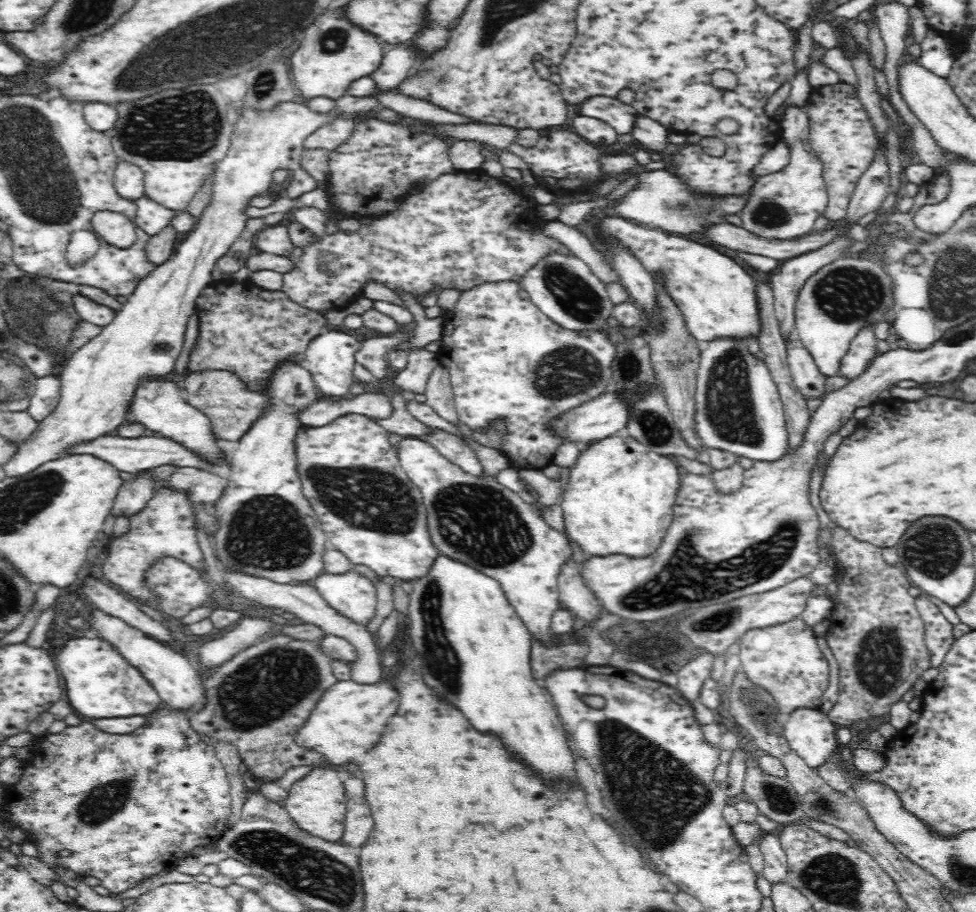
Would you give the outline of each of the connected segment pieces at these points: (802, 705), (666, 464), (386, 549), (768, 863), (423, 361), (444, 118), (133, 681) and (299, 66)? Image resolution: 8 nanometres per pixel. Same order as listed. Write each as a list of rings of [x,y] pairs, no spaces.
[[[792,617],[790,620],[764,628],[748,629],[739,639],[739,670],[761,692],[768,693],[773,698],[773,706],[781,719],[800,709],[815,710],[820,707],[820,698],[829,686],[829,666],[822,650],[818,647],[818,638],[814,629],[808,626],[802,617]]]
[[[630,435],[610,436],[592,446],[581,447],[560,502],[565,538],[588,557],[621,555],[640,559],[652,556],[662,544],[671,525],[681,472],[677,462],[668,458],[668,455],[656,453]]]
[[[352,413],[324,426],[302,426],[295,440],[301,491],[320,521],[327,547],[340,551],[354,565],[368,566],[380,577],[392,576],[400,582],[414,582],[432,570],[432,564],[441,554],[433,547],[428,532],[424,532],[426,509],[422,506],[421,494],[401,471],[388,434],[374,420]]]
[[[766,833],[762,836],[759,846],[765,860],[760,871],[762,878],[768,880],[770,884],[785,882],[787,879],[787,860],[779,837]]]
[[[425,348],[407,350],[407,366],[392,378],[392,386],[400,392],[422,394],[430,372],[439,365],[435,353]]]
[[[398,87],[394,88],[390,96],[384,98],[384,104],[392,106],[396,114],[430,123],[445,124],[446,126],[466,126],[466,124],[478,124],[479,122],[479,120],[450,112],[428,101],[408,96],[402,93]]]
[[[74,638],[76,640],[64,644],[64,648],[54,656],[53,663],[64,678],[66,700],[76,714],[96,719],[122,718],[142,716],[152,712],[152,708],[158,708],[161,699],[157,692],[148,688],[148,683],[138,672],[134,672],[134,668],[120,662],[120,656],[108,648],[107,642],[100,644],[98,638]]]
[[[326,12],[318,16],[310,28],[302,32],[302,41],[298,49],[288,60],[291,78],[296,84],[298,100],[304,103],[316,98],[336,100],[345,95],[354,80],[371,76],[381,65],[384,52],[377,38],[360,29],[347,20],[340,20],[336,12]]]

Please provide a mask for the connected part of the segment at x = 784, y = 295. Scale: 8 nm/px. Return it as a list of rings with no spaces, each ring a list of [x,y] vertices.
[[[839,239],[827,246],[821,247],[819,250],[810,251],[792,259],[786,259],[780,263],[778,273],[770,276],[770,280],[768,280],[767,284],[772,288],[772,297],[774,297],[773,309],[775,319],[777,320],[777,329],[785,343],[789,342],[792,336],[794,336],[795,304],[800,292],[800,287],[804,284],[804,280],[812,276],[812,273],[818,272],[816,268],[820,268],[820,266],[824,266],[824,264],[830,264],[830,262],[834,262],[834,260],[838,260],[838,258],[842,258],[844,251],[846,251],[846,248],[848,248],[850,244],[854,244],[854,240],[851,239],[848,241],[848,239]]]

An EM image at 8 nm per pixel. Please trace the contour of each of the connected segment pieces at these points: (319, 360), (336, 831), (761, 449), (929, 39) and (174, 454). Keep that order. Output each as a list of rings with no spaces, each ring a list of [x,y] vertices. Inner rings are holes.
[[[344,330],[328,331],[318,335],[308,345],[303,354],[305,368],[312,375],[313,384],[317,388],[320,397],[323,398],[342,398],[349,396],[349,388],[357,381],[353,374],[356,366],[354,353],[361,347],[361,343]]]
[[[328,766],[313,767],[312,772],[292,784],[286,798],[279,804],[300,829],[322,841],[337,843],[344,832],[345,800],[342,784],[340,776],[334,770],[328,770]]]
[[[714,340],[700,353],[700,364],[694,389],[694,412],[691,429],[704,448],[727,450],[737,457],[750,458],[754,462],[776,462],[788,451],[788,433],[783,404],[776,384],[766,365],[748,351],[746,341]]]
[[[931,28],[919,45],[921,52],[916,60],[917,64],[936,76],[945,78],[954,64],[955,53],[951,48],[950,40],[944,36],[944,32]]]
[[[115,433],[97,436],[90,440],[78,441],[65,448],[65,452],[70,455],[90,454],[100,457],[102,460],[114,465],[120,472],[140,473],[156,468],[156,466],[179,466],[190,465],[194,468],[212,470],[211,464],[203,462],[195,454],[185,450],[183,446],[176,444],[173,440],[158,436],[157,434],[147,434],[136,438],[124,438]]]

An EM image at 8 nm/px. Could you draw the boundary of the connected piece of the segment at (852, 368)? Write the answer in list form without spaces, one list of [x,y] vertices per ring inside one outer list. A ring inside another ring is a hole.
[[[868,326],[860,330],[851,340],[848,352],[840,359],[837,376],[852,380],[862,374],[876,356],[878,339],[874,335],[874,328]]]

